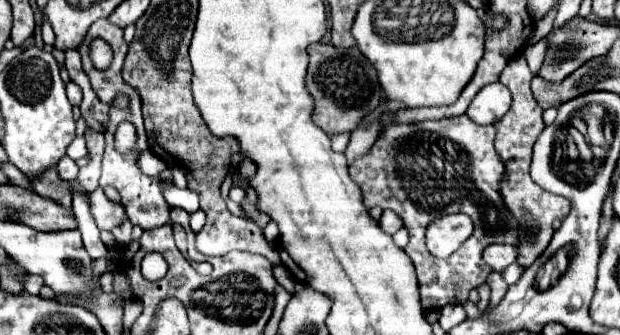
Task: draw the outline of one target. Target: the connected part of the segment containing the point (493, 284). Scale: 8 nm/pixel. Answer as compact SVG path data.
M495 271L490 273L486 283L491 289L490 302L487 310L491 310L500 303L502 298L505 296L509 286L503 280L501 273Z

